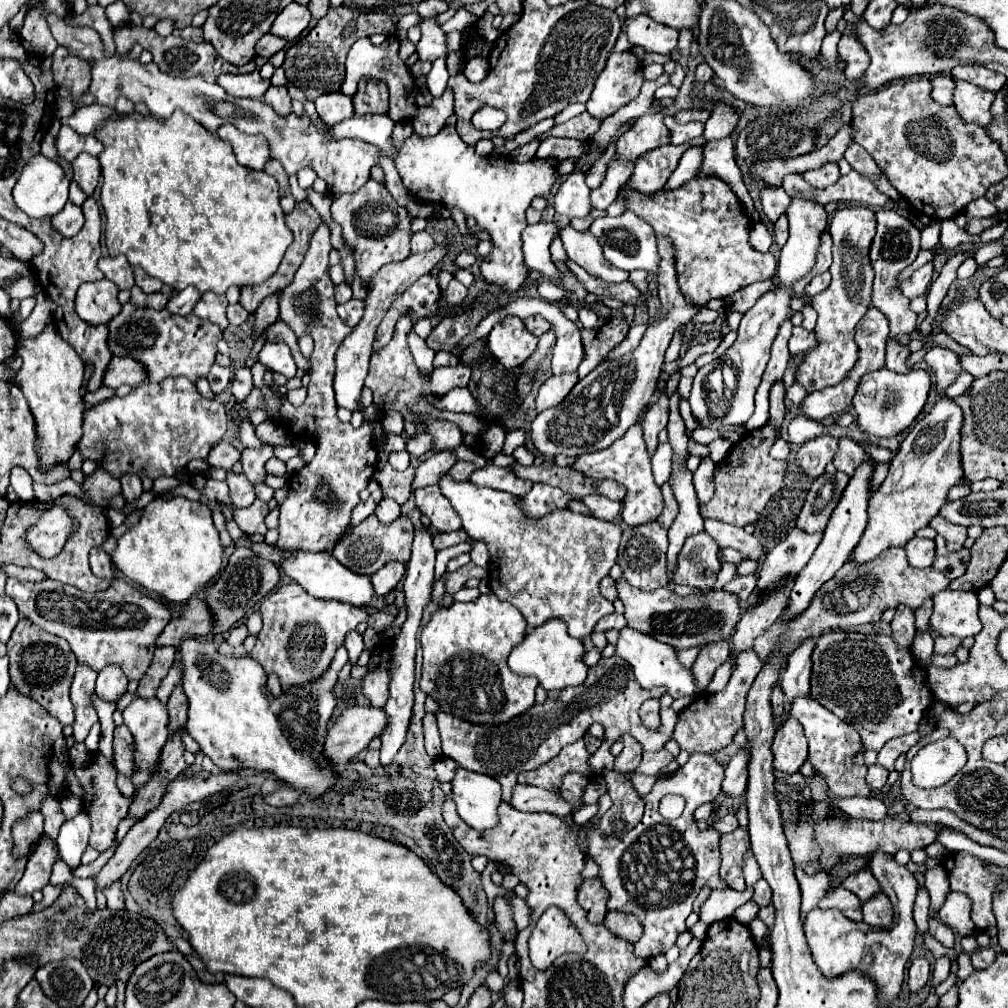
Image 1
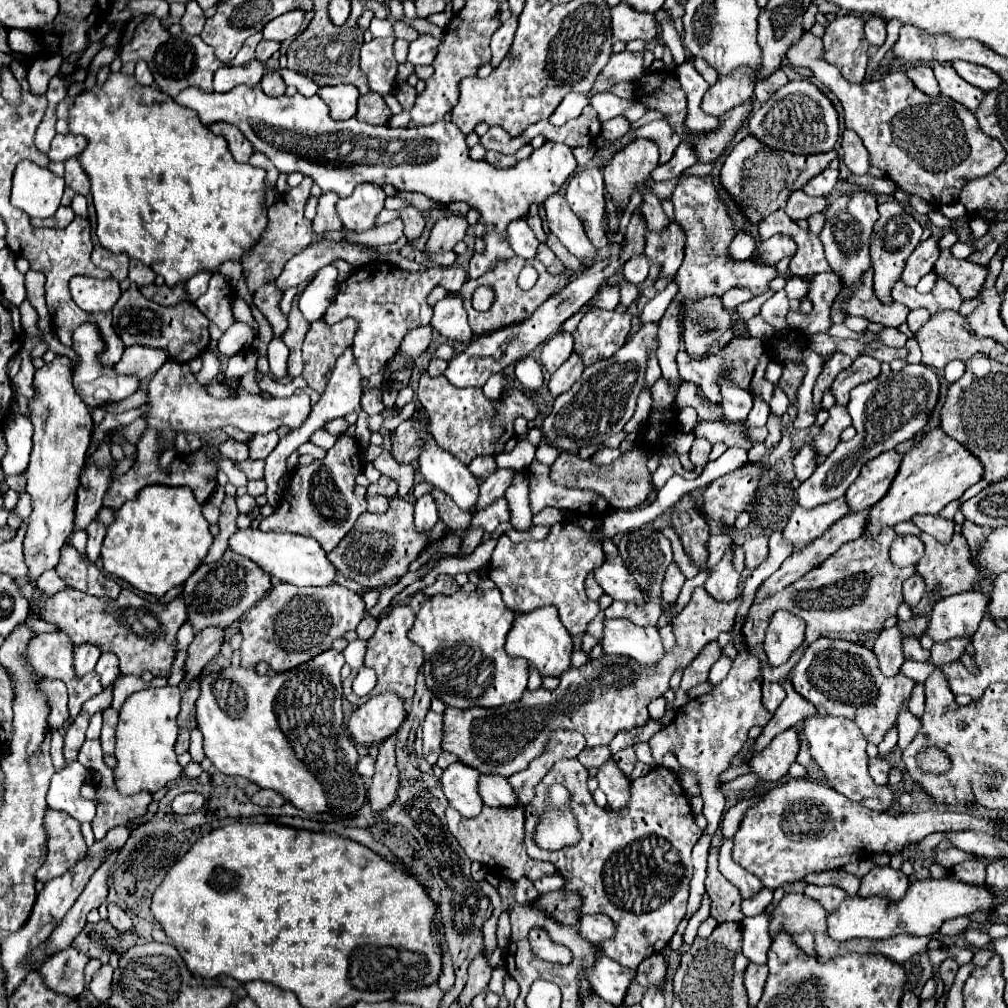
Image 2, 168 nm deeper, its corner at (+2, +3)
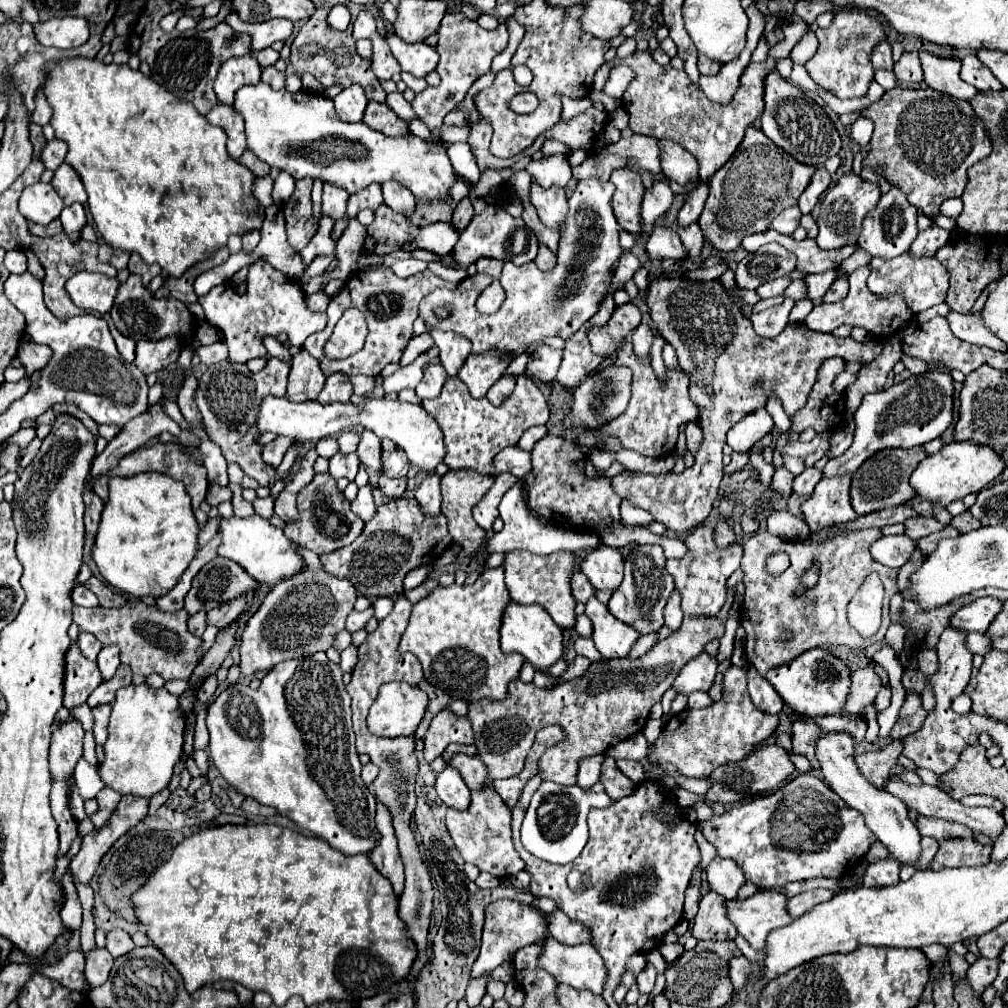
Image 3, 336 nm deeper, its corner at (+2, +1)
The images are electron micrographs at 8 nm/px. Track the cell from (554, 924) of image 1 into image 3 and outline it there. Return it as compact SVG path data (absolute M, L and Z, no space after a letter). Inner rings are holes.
M547 937L543 941L543 945L545 945L545 949L543 949L543 955L539 957L539 965L547 973L551 973L559 983L567 983L567 985L577 987L577 989L589 989L595 995L601 995L601 987L605 987L607 971L605 971L605 963L603 963L601 955L595 951L593 945L583 943L583 945L569 947L569 945L555 941L553 937Z

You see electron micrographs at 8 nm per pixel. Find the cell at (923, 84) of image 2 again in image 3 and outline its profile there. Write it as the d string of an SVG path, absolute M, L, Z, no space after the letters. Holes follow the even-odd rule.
M917 51L903 53L899 63L895 63L895 75L899 81L923 83L923 69L921 69L921 61L919 61L919 53Z

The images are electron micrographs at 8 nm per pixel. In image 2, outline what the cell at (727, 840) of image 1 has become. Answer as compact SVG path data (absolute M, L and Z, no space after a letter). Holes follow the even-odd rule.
M711 849L707 863L707 879L705 879L705 889L711 899L711 917L717 923L725 921L741 923L743 921L743 913L739 907L741 895L737 893L737 889L733 889L733 885L729 885L729 881L725 881L725 877L721 877L717 869L717 857L719 849Z

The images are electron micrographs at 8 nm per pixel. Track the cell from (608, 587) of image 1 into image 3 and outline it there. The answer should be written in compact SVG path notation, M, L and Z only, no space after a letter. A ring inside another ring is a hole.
M581 571L573 573L573 597L579 603L587 603L593 595L595 595L595 589L589 583L589 579L585 579L585 575L581 575Z

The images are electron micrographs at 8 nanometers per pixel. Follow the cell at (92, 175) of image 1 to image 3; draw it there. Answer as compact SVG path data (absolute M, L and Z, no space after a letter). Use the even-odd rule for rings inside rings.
M63 163L57 171L55 171L55 177L51 181L51 185L57 189L57 193L61 195L63 203L69 205L69 203L85 203L87 201L87 193L83 189L83 183L81 183L81 177L77 175L77 171L73 167L69 167L67 163Z

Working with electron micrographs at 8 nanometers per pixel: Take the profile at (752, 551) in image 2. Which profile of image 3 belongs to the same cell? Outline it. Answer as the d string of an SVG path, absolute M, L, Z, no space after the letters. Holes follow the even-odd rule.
M863 529L863 531L843 531L841 535L835 535L833 539L827 539L821 545L811 545L805 541L789 543L781 541L779 537L763 531L753 534L743 545L743 557L740 567L745 571L745 601L741 607L741 625L745 629L745 657L753 667L759 671L761 677L767 675L769 669L781 667L801 653L821 647L821 645L847 645L851 649L867 649L871 643L885 637L889 621L889 601L893 595L897 595L897 569L885 567L877 563L869 555L869 547L875 543L875 539L881 537L881 529ZM785 551L791 559L791 565L785 573L773 577L767 573L765 565L771 553ZM817 559L819 563L819 579L817 585L811 589L805 589L801 585L803 573L813 565ZM869 573L879 573L883 585L885 585L885 599L883 599L883 623L879 631L873 637L861 637L847 621L847 605L855 591L863 585L865 577ZM789 629L793 631L791 641L783 641L781 633Z

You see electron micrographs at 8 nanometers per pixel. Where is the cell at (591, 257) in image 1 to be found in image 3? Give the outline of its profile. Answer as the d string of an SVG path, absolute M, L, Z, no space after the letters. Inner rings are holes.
M531 185L531 203L537 209L539 219L553 231L561 233L561 227L565 223L565 213L569 213L565 191L559 187L541 189L539 185Z

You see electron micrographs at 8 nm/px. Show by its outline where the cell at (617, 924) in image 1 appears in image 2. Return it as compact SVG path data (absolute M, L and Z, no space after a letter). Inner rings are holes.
M581 915L579 917L579 935L599 947L605 939L613 937L613 923L605 915Z

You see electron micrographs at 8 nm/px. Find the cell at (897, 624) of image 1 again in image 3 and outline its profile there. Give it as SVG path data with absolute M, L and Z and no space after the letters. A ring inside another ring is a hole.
M869 659L869 663L865 667L861 667L853 673L851 695L849 695L849 701L847 701L847 707L845 707L849 713L857 713L863 707L873 705L879 689L883 687L883 681L877 675L875 667L877 667L877 663L873 659Z

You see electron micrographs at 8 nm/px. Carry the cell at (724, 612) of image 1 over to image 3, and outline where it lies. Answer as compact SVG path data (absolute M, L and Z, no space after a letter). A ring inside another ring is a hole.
M599 545L581 561L581 571L595 589L615 591L623 579L623 557L615 547Z

